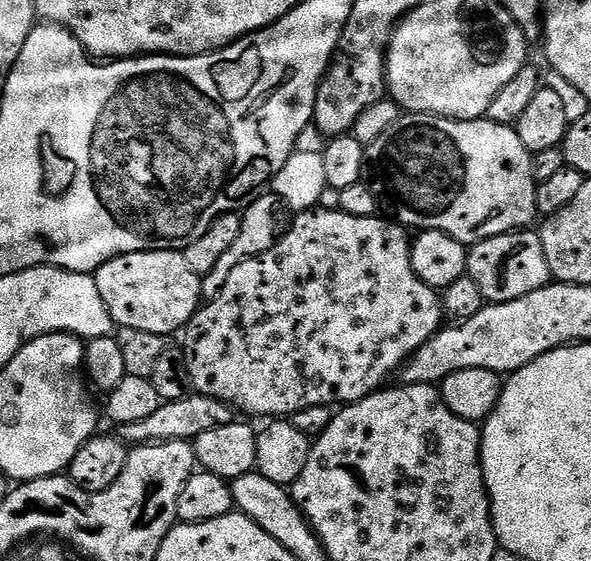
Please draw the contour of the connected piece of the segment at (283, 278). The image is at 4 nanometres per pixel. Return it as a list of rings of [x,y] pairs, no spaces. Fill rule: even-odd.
[[[342,210],[301,211],[293,218],[296,220],[293,221],[292,228],[289,231],[287,228],[269,251],[239,263],[234,273],[226,277],[226,285],[222,285],[218,297],[205,302],[182,332],[182,338],[184,338],[182,350],[186,357],[186,369],[190,369],[192,391],[195,394],[228,403],[240,413],[245,411],[248,415],[290,417],[314,405],[332,407],[333,405],[360,403],[367,395],[373,395],[376,391],[381,390],[389,382],[387,381],[388,374],[391,371],[392,374],[399,372],[400,368],[407,363],[408,358],[418,349],[422,349],[422,345],[426,345],[426,341],[430,341],[436,332],[441,330],[446,316],[437,288],[426,285],[420,280],[418,273],[414,273],[409,232],[391,218],[380,218],[350,217],[350,213]]]

